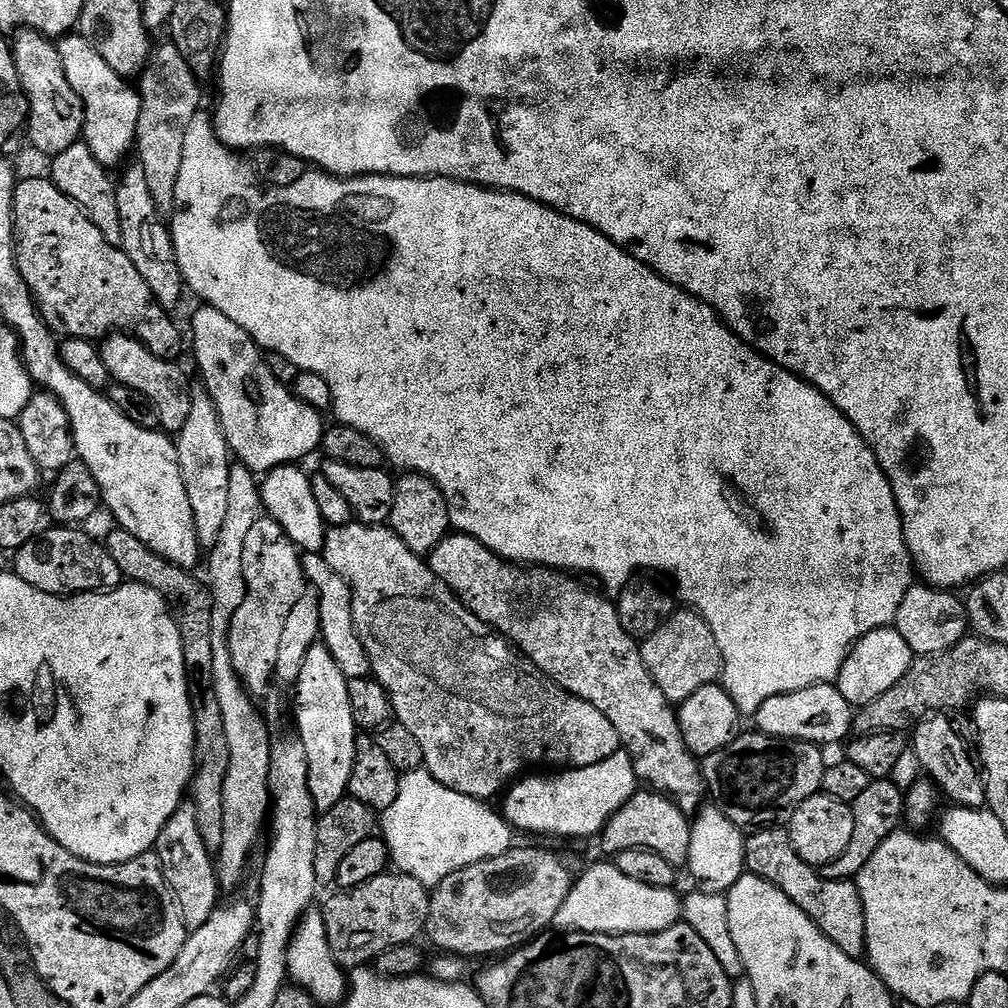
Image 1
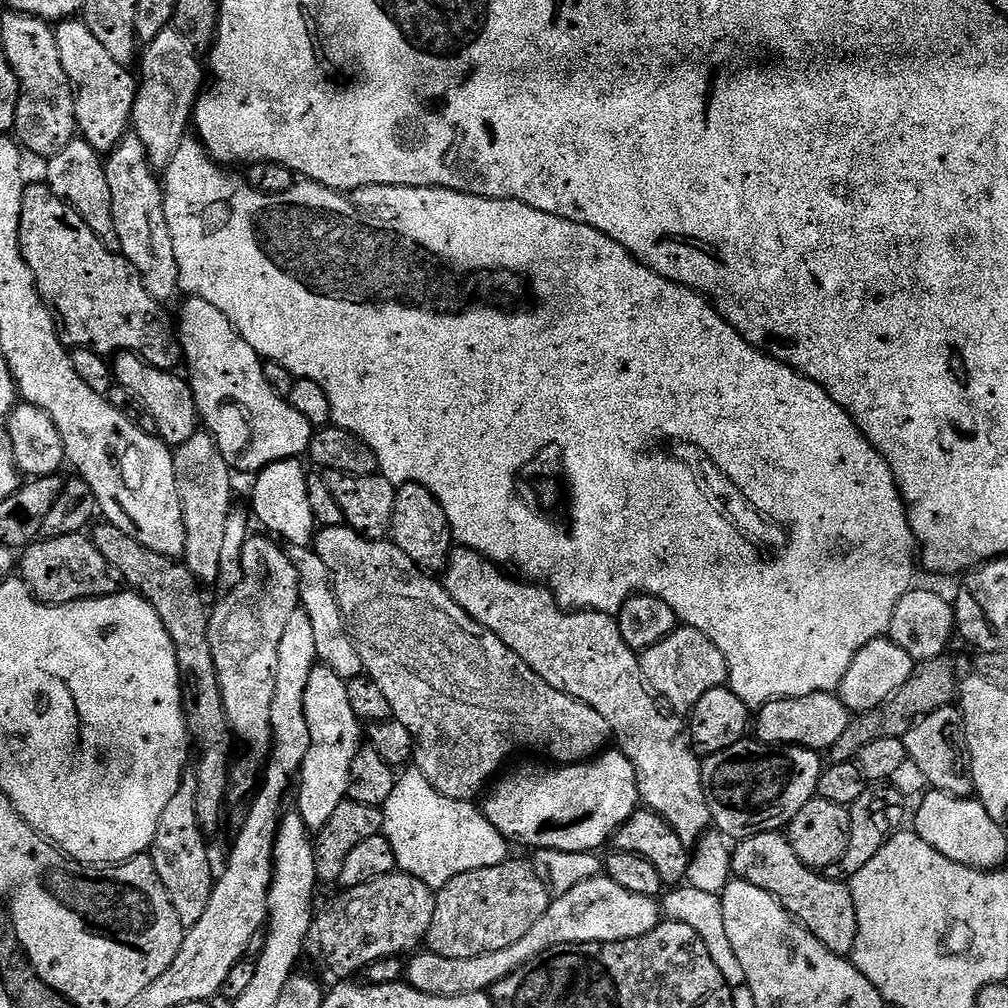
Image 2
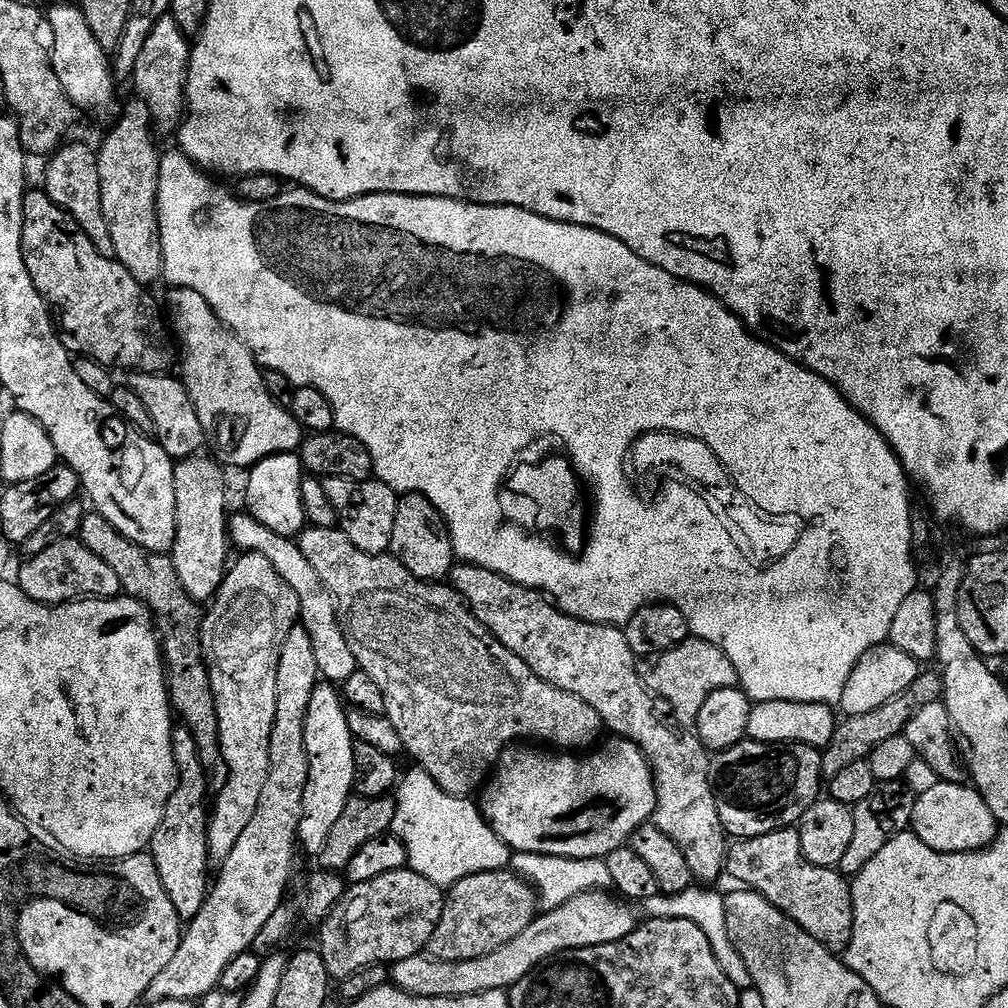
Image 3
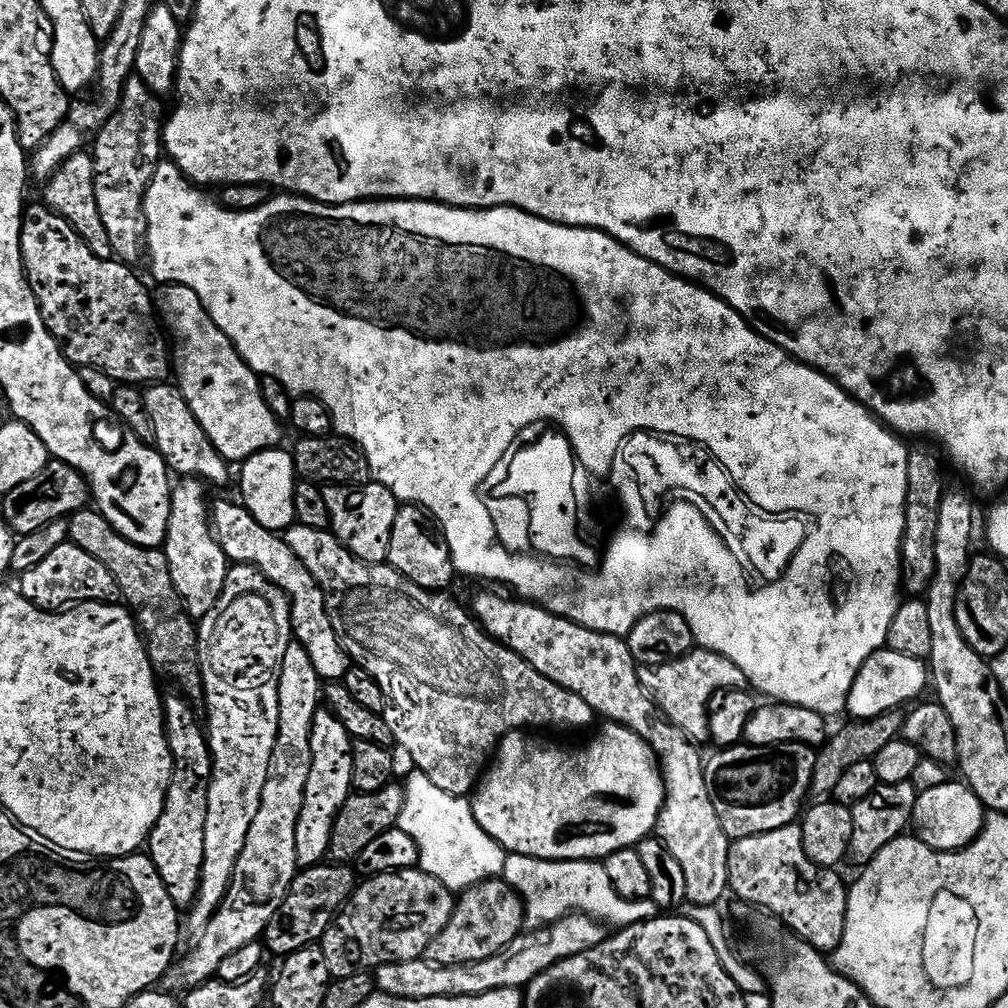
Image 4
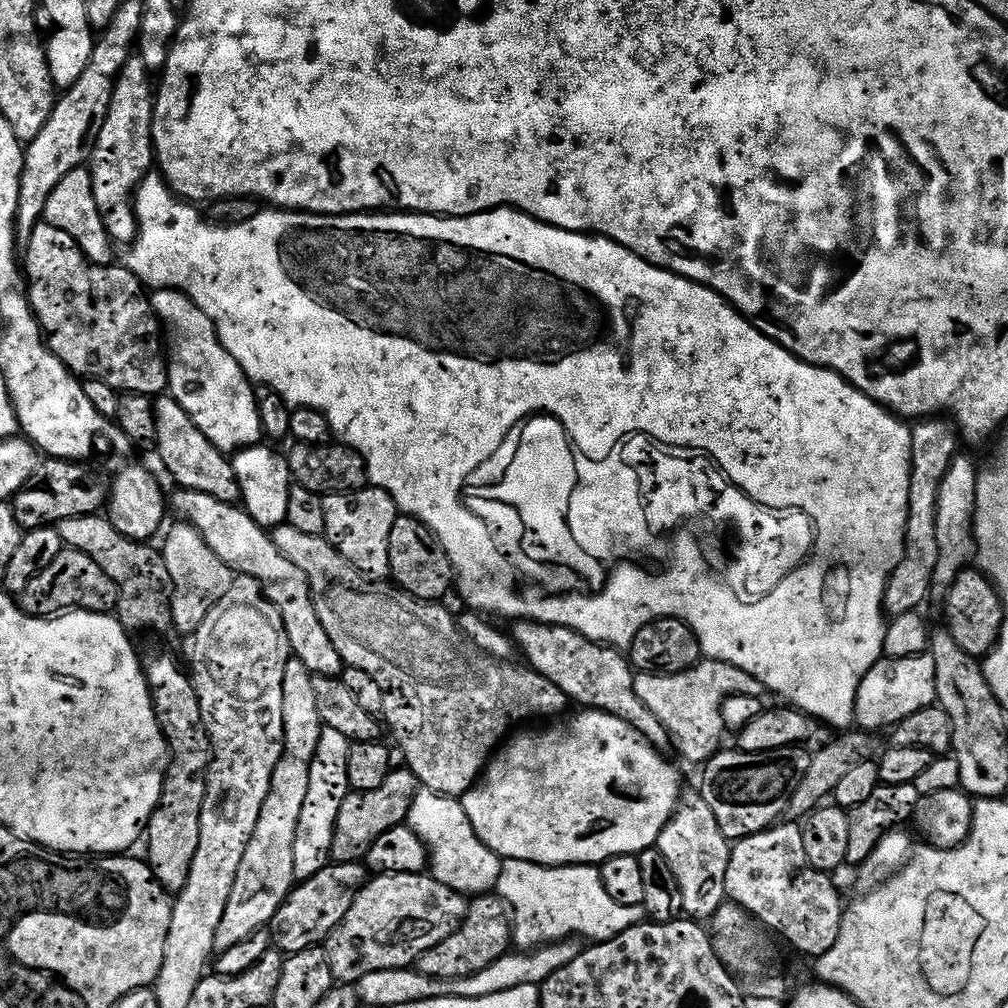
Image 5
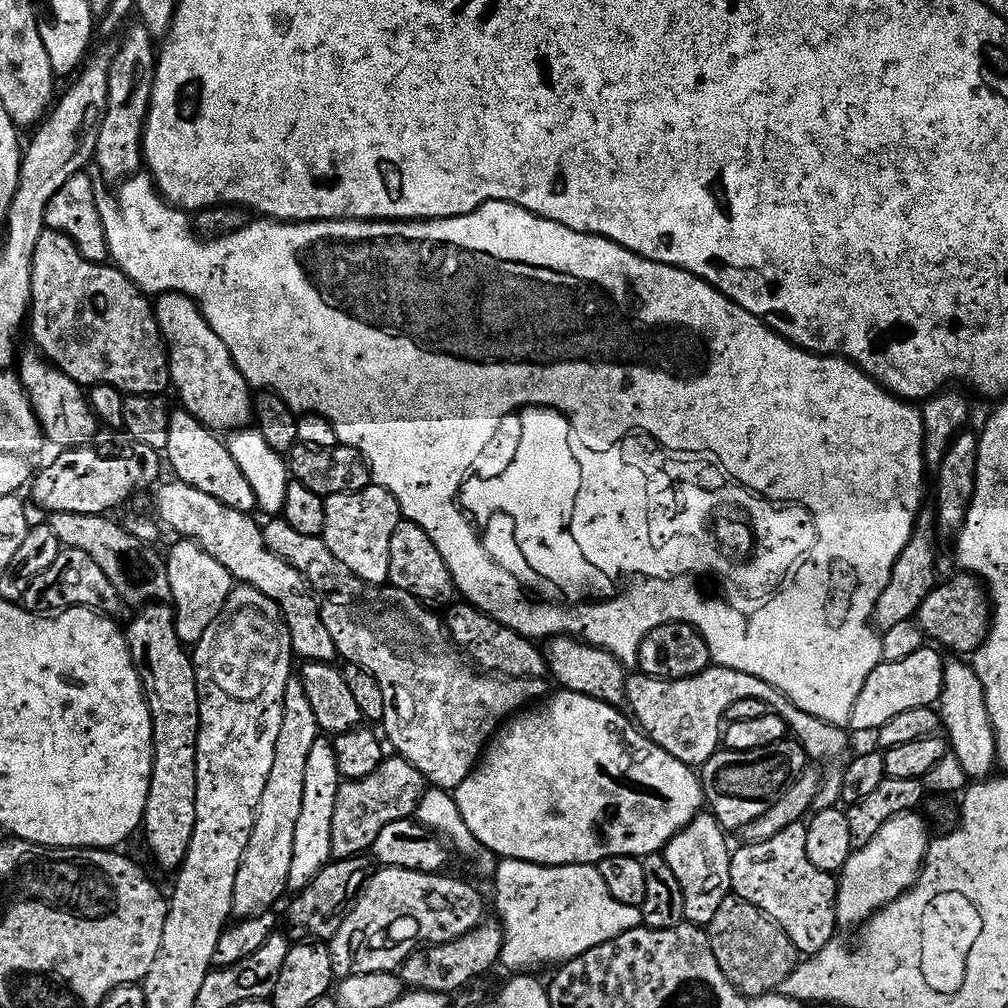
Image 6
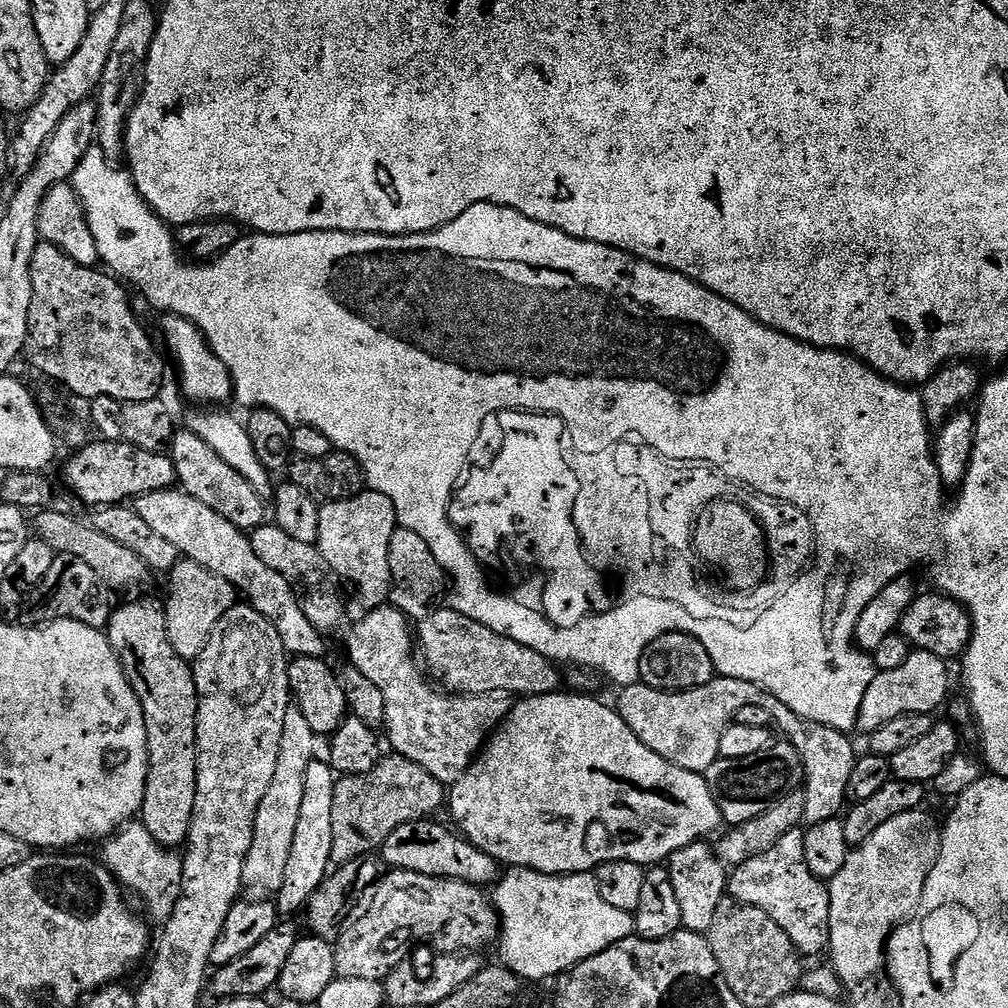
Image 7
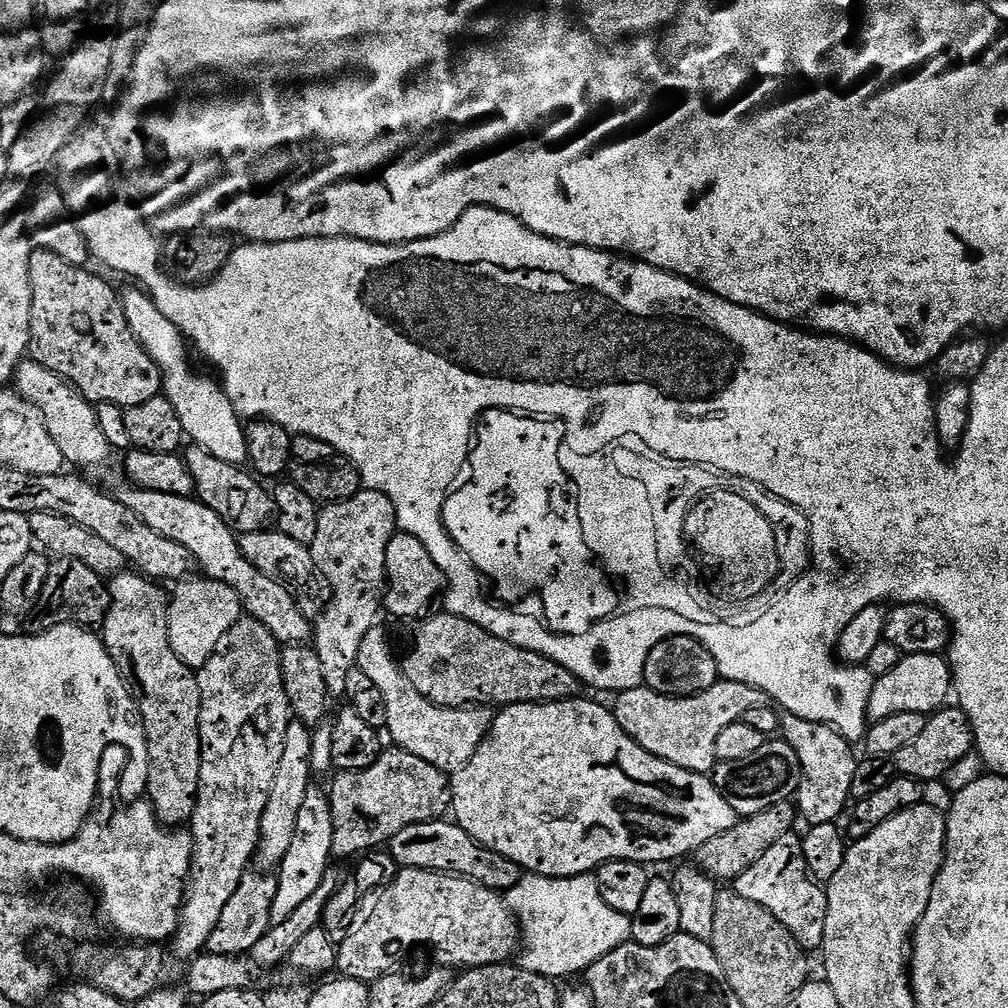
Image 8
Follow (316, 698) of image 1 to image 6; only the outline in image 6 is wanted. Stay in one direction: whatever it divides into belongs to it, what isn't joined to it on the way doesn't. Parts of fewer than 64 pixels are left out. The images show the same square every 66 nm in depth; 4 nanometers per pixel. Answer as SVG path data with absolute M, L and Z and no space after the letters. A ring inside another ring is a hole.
M317 739L314 750L310 750L310 759L306 762L302 814L298 814L298 826L294 826L294 858L290 858L289 893L299 894L307 890L314 882L314 878L322 874L325 866L333 863L330 830L334 826L334 802L338 802L341 783L342 777L338 770L335 747L327 739Z

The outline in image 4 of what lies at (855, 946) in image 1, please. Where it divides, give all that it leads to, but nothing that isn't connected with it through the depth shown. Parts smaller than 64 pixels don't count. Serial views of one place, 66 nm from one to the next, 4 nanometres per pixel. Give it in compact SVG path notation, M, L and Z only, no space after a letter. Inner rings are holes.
M799 823L787 824L778 830L770 830L766 834L754 834L750 838L742 838L741 840L732 840L728 850L728 886L731 895L736 895L737 901L743 902L749 906L755 906L757 909L763 910L767 915L778 917L789 930L798 938L802 938L806 942L810 942L810 946L814 946L818 951L831 954L836 951L836 947L842 942L842 934L846 930L846 910L848 909L848 890L849 885L840 881L839 871L831 868L820 868L806 854L804 843L802 842L802 830Z

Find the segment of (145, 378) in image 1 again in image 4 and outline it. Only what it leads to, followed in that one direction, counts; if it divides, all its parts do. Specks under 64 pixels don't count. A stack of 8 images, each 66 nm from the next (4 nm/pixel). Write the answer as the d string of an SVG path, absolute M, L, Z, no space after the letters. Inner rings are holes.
M161 382L151 385L144 392L144 401L146 414L150 414L150 422L154 426L154 447L177 477L202 480L208 486L227 482L229 461L223 460L218 454L206 430L202 430L198 418L194 418L194 410L190 410L186 398L175 383Z

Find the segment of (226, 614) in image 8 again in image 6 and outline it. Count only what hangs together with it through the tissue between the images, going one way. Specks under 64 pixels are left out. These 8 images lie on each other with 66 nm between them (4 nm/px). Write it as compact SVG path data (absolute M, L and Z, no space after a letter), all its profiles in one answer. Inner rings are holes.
M180 538L175 542L177 544L166 552L172 591L170 604L174 609L176 633L180 643L185 646L195 646L202 638L202 634L206 634L213 618L224 609L224 603L232 593L234 581L226 568L214 558L210 558L210 554L206 554L193 540Z

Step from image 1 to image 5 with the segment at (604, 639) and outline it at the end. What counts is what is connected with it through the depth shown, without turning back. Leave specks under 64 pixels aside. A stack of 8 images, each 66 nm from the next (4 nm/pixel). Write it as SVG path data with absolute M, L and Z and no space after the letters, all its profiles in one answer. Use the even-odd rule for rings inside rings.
M517 619L510 629L515 647L524 651L523 659L527 667L550 678L558 690L568 695L569 701L576 700L588 710L609 712L625 720L631 728L635 728L649 744L657 749L669 747L668 731L654 718L654 714L638 698L636 678L629 657L619 648L597 644L595 640L587 640L569 628L557 624L539 624L537 620ZM528 659L528 660L527 660ZM698 794L685 795L670 822L656 839L662 858L670 862L678 886L682 890L684 912L697 922L711 921L718 906L726 903L726 866L732 853L729 840L724 837L714 818L714 810Z

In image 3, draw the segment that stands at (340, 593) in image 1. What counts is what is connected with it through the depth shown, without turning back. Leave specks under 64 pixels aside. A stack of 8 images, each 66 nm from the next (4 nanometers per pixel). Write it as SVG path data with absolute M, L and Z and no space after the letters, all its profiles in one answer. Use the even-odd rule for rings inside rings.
M241 514L233 515L230 520L230 540L233 545L240 547L241 553L257 552L270 562L274 562L274 568L278 574L282 574L284 581L292 587L294 594L300 599L299 623L310 634L314 642L314 658L318 658L318 670L325 681L337 686L343 686L358 670L356 663L357 649L344 631L344 625L336 614L336 606L328 588L318 576L318 570L306 560L306 554L302 554L299 543L291 536L274 534L262 522L258 522L253 516Z

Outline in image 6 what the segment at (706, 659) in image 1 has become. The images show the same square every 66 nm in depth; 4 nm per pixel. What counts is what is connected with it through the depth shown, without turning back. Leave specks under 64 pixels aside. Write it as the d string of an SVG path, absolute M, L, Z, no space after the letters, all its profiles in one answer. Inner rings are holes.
M710 666L702 674L686 680L659 680L643 674L635 675L629 675L626 680L626 708L631 719L648 739L666 750L666 754L678 758L678 762L693 770L699 769L721 751L722 733L730 706L734 706L734 702L746 702L746 698L762 702L771 715L781 716L787 722L795 743L803 746L809 761L828 764L831 760L843 761L849 755L849 733L841 725L822 722L822 718L798 710L798 706L791 704L779 690L762 682L762 678L754 678L754 674Z

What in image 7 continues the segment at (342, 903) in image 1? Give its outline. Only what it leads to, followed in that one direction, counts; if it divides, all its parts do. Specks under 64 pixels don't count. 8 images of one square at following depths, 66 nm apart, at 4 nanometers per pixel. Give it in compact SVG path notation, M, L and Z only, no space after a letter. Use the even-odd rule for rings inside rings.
M399 870L389 871L375 885L371 893L372 901L371 896L367 901L368 909L364 913L361 911L334 942L334 966L337 977L370 978L383 982L401 959L400 948L406 947L411 940L416 944L433 944L437 948L435 951L440 954L472 954L480 950L476 948L484 948L487 944L495 945L501 931L500 918L497 916L493 901L480 892L483 891L477 885L467 884L461 880L434 878L426 874Z

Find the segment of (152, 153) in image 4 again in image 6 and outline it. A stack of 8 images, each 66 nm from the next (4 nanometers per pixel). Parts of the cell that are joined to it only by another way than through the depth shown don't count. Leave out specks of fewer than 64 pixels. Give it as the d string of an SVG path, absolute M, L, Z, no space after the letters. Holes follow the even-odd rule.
M129 23L119 40L120 49L112 52L106 114L98 130L94 157L95 167L100 167L101 174L108 180L116 180L115 182L123 182L128 177L137 175L144 164L144 119L148 117L148 106L152 101L152 84L156 80L158 59L154 38L144 24Z

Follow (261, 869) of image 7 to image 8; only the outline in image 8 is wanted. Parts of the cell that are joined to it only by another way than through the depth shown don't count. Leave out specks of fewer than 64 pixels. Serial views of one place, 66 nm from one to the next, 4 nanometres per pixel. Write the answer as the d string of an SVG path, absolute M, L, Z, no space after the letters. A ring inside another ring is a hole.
M293 719L286 730L286 742L282 742L282 758L278 762L278 770L274 773L274 786L270 786L270 794L266 798L266 810L262 810L260 823L259 859L264 859L272 866L278 866L282 858L290 850L290 842L294 838L294 826L298 822L298 810L302 810L302 801L306 798L306 790L313 787L314 773L310 762L310 746L313 729L301 720Z

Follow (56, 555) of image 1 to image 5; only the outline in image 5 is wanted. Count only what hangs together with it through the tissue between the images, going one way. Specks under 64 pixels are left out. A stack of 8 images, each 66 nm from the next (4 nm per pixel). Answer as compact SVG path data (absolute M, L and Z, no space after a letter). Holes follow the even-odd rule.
M65 547L63 552L46 566L26 586L22 593L22 607L32 616L53 617L69 610L83 610L86 612L111 613L119 605L120 591L116 583L86 554L77 548Z

